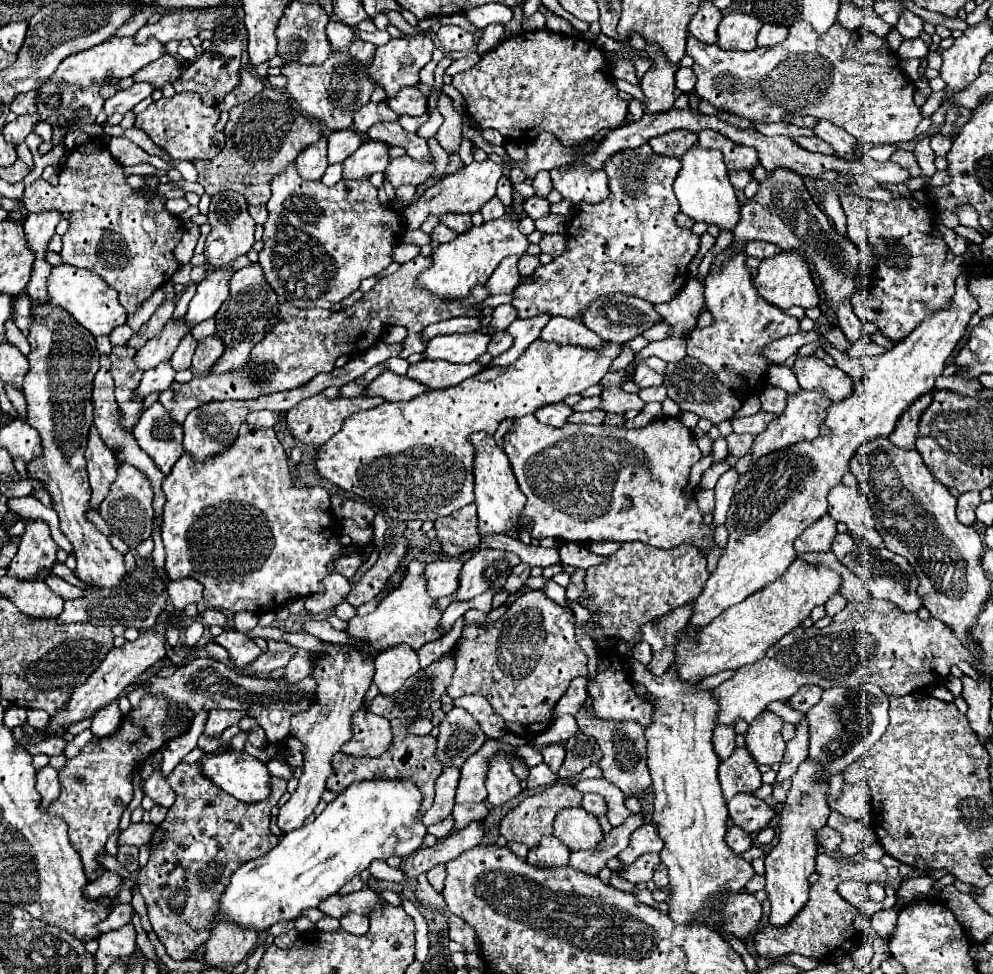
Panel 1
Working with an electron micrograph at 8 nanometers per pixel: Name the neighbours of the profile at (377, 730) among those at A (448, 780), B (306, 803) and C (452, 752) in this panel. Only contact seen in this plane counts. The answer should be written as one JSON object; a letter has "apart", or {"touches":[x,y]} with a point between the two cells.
{"A":"apart","B":{"touches":[352,727]},"C":"apart"}

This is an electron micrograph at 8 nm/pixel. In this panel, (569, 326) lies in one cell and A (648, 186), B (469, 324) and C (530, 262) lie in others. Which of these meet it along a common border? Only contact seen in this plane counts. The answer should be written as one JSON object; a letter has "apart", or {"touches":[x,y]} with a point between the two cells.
{"A":{"touches":[567,317]},"B":"apart","C":"apart"}

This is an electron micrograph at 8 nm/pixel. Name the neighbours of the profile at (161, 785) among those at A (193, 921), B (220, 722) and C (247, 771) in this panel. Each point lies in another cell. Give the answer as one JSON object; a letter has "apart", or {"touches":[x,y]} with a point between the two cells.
{"A":{"touches":[172,790]},"B":"apart","C":"apart"}

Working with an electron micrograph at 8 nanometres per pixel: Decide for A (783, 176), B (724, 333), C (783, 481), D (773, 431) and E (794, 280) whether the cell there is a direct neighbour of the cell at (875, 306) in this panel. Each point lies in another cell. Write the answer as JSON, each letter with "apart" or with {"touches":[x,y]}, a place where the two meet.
{"A":{"touches":[873,270]},"B":"apart","C":{"touches":[935,312]},"D":"apart","E":"apart"}

